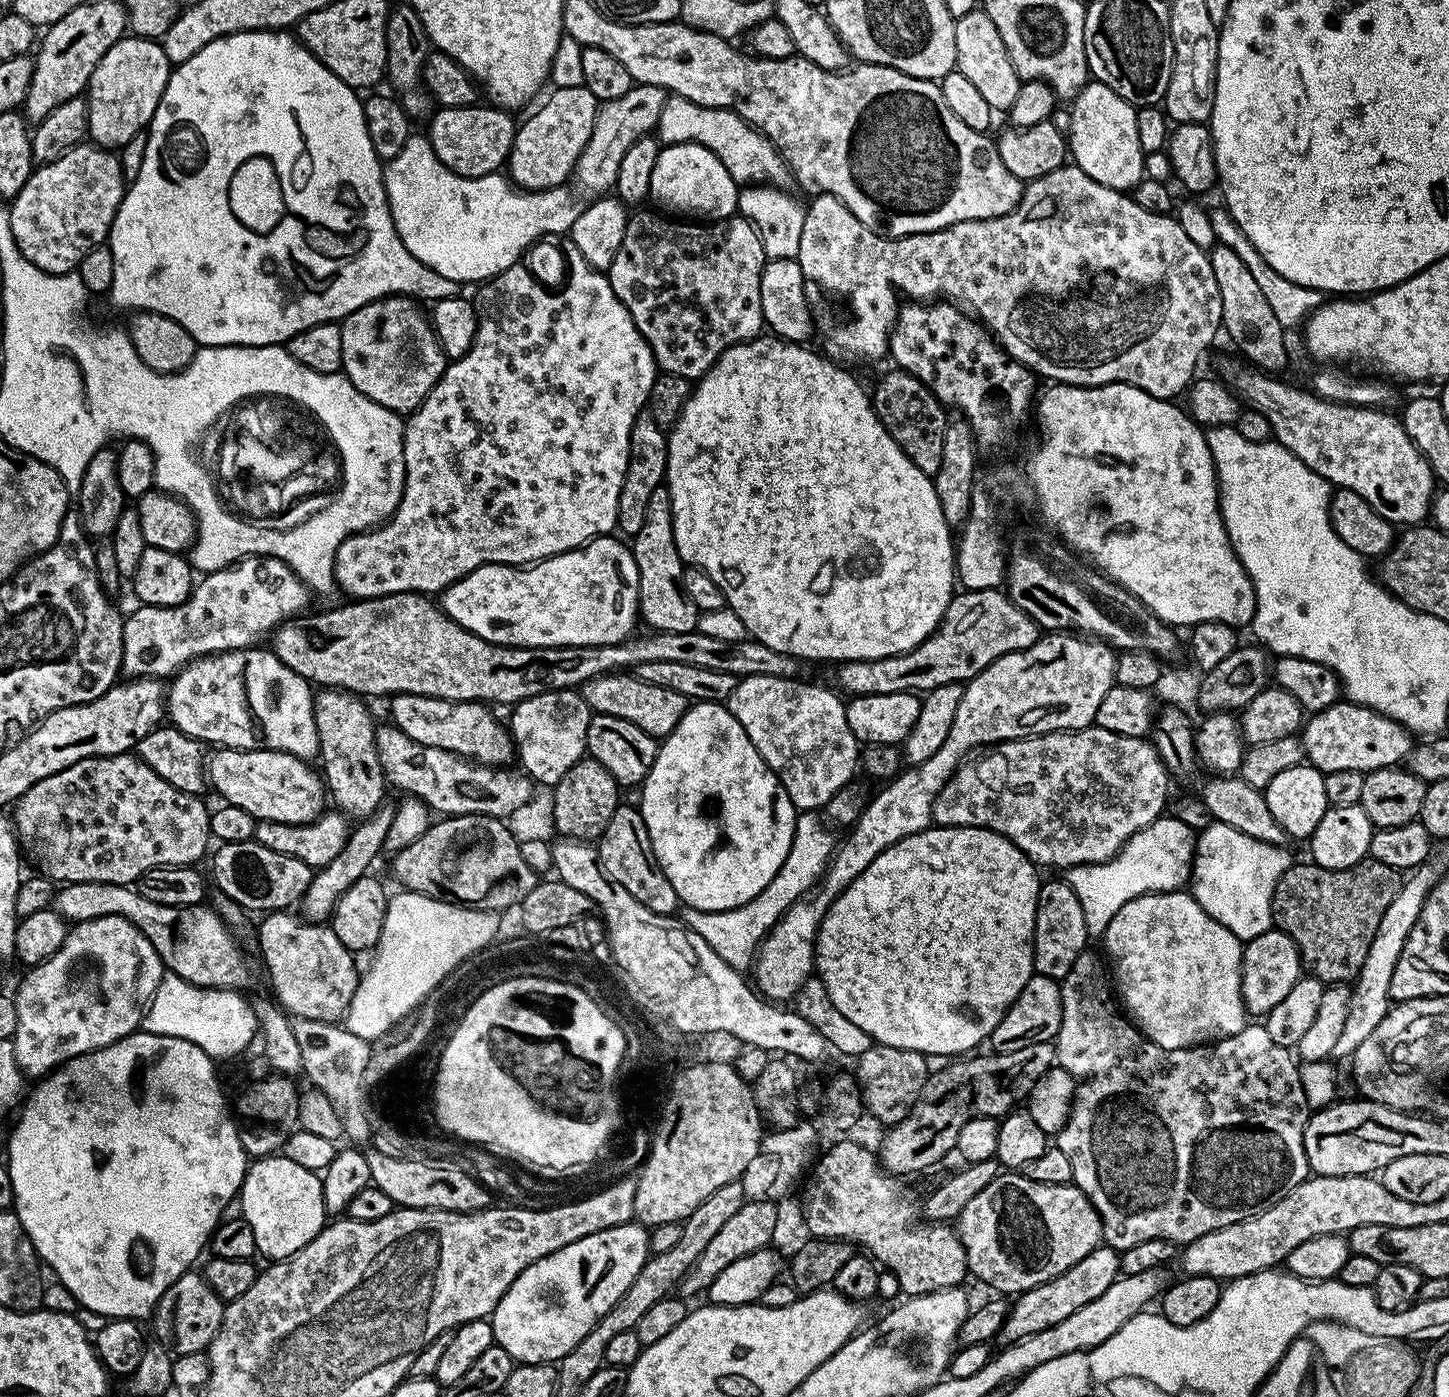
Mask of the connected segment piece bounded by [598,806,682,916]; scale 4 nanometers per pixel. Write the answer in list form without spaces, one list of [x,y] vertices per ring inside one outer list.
[[[621,806],[614,810],[606,830],[598,841],[598,859],[610,879],[618,882],[629,894],[634,894],[646,910],[654,910],[654,914],[672,916],[681,907],[682,901],[664,877],[664,872],[658,866],[654,850],[650,846],[650,834],[646,830],[646,822],[642,818],[639,807]]]

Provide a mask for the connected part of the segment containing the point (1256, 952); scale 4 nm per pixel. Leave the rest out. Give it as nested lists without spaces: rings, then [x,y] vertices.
[[[1269,930],[1247,941],[1243,945],[1240,958],[1240,989],[1244,995],[1244,1006],[1253,1017],[1267,1017],[1268,1012],[1276,1006],[1288,994],[1294,990],[1294,986],[1302,975],[1300,952],[1296,949],[1296,943],[1285,932]]]

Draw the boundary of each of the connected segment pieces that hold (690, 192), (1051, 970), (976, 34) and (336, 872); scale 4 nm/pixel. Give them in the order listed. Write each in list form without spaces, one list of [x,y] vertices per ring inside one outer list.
[[[670,144],[661,147],[658,162],[654,162],[654,175],[650,177],[650,196],[654,201],[673,208],[676,212],[685,212],[685,217],[699,218],[704,222],[726,220],[737,215],[740,202],[740,192],[734,178],[730,178],[730,170],[722,166],[722,162],[706,146],[701,144]]]
[[[1045,879],[1038,894],[1038,910],[1036,911],[1036,929],[1034,930],[1035,971],[1042,976],[1049,976],[1063,982],[1070,974],[1074,962],[1078,962],[1078,954],[1089,947],[1090,937],[1086,930],[1086,914],[1082,914],[1082,902],[1078,902],[1078,894],[1070,890],[1067,879]]]
[[[983,10],[959,17],[954,30],[954,46],[955,71],[966,74],[966,79],[975,86],[978,94],[982,94],[982,98],[986,98],[986,102],[993,110],[997,113],[1007,113],[1014,106],[1014,98],[1018,98],[1022,81],[1014,70],[1014,62],[1010,62],[1006,42],[1002,42],[1002,34],[998,34],[998,26],[990,22],[990,18]]]
[[[383,802],[370,817],[366,817],[364,821],[357,823],[349,831],[348,841],[342,850],[342,854],[338,854],[338,858],[334,858],[334,862],[330,862],[325,868],[319,869],[313,875],[302,901],[302,909],[304,908],[302,916],[305,921],[324,922],[336,911],[337,898],[346,894],[354,882],[358,882],[360,878],[365,876],[370,869],[368,867],[375,862],[376,855],[381,855],[384,852],[386,834],[390,830],[390,822],[394,822],[395,813],[395,803]]]

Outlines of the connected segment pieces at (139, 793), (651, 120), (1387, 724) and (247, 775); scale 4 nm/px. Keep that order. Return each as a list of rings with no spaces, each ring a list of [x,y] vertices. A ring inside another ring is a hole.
[[[135,754],[91,756],[66,770],[58,770],[58,774],[50,774],[50,778],[42,778],[42,782],[34,782],[26,794],[19,796],[14,805],[14,829],[27,859],[29,856],[53,882],[131,885],[151,868],[168,864],[192,866],[200,862],[196,860],[203,858],[204,851],[206,856],[210,808],[200,799],[199,795],[178,790],[158,778]]]
[[[633,83],[632,88],[622,94],[622,98],[605,100],[597,107],[590,142],[586,142],[586,150],[582,150],[574,173],[575,191],[581,197],[599,198],[613,191],[618,178],[618,166],[626,155],[626,150],[630,150],[630,146],[634,146],[638,138],[657,131],[668,97],[669,93],[663,88]]]
[[[1337,702],[1326,710],[1311,713],[1305,719],[1302,743],[1307,763],[1322,773],[1358,770],[1367,774],[1379,768],[1395,768],[1407,761],[1408,753],[1414,747],[1414,736],[1366,706]]]
[[[217,747],[213,756],[209,755],[206,760],[206,780],[209,785],[216,787],[216,792],[223,803],[233,804],[246,814],[250,814],[258,822],[269,820],[270,822],[286,822],[287,824],[308,824],[318,819],[325,811],[326,785],[319,775],[311,772],[309,765],[289,752],[271,752],[269,748],[239,748]]]

